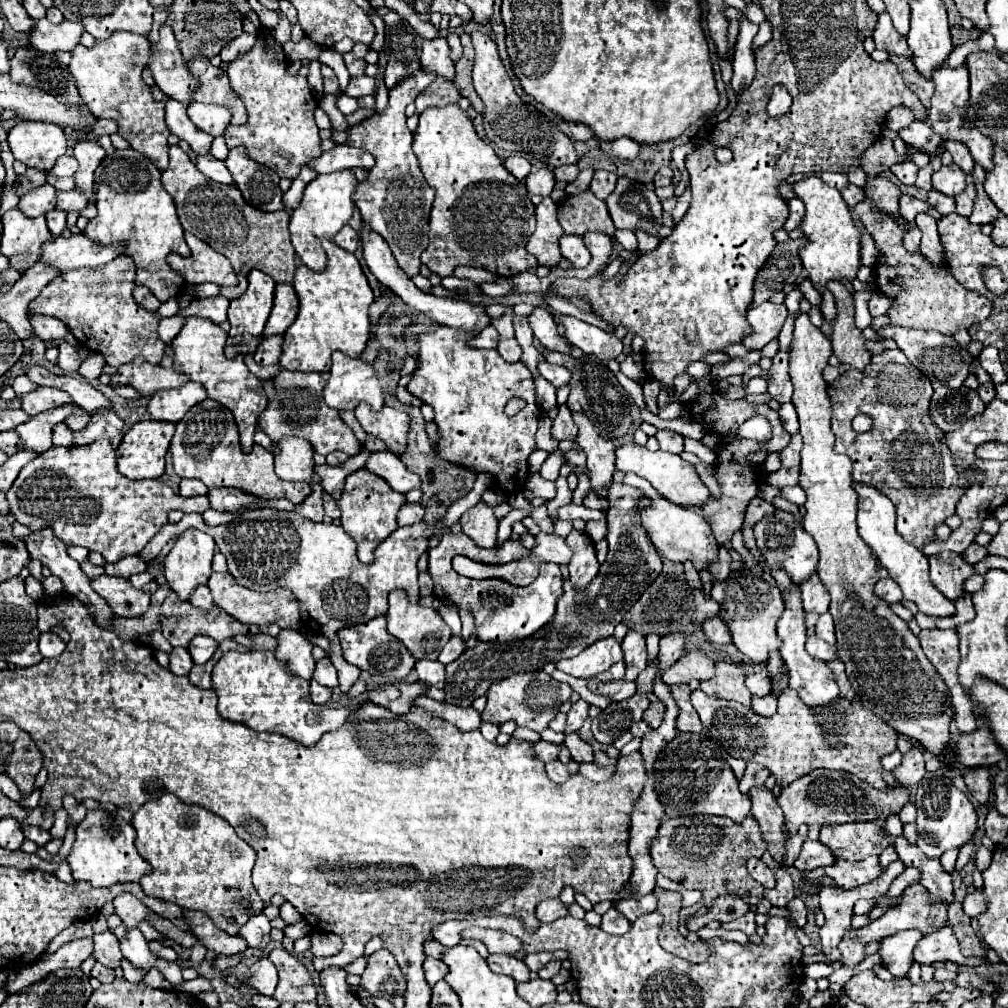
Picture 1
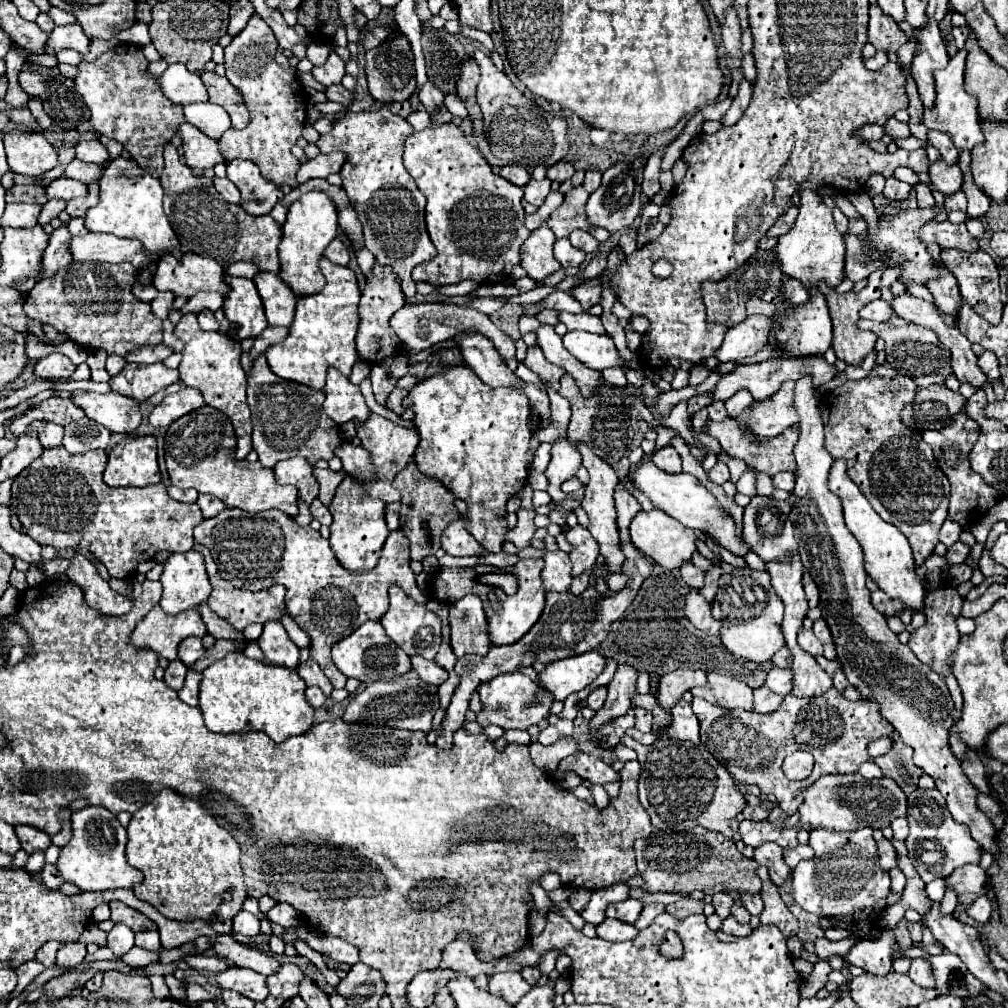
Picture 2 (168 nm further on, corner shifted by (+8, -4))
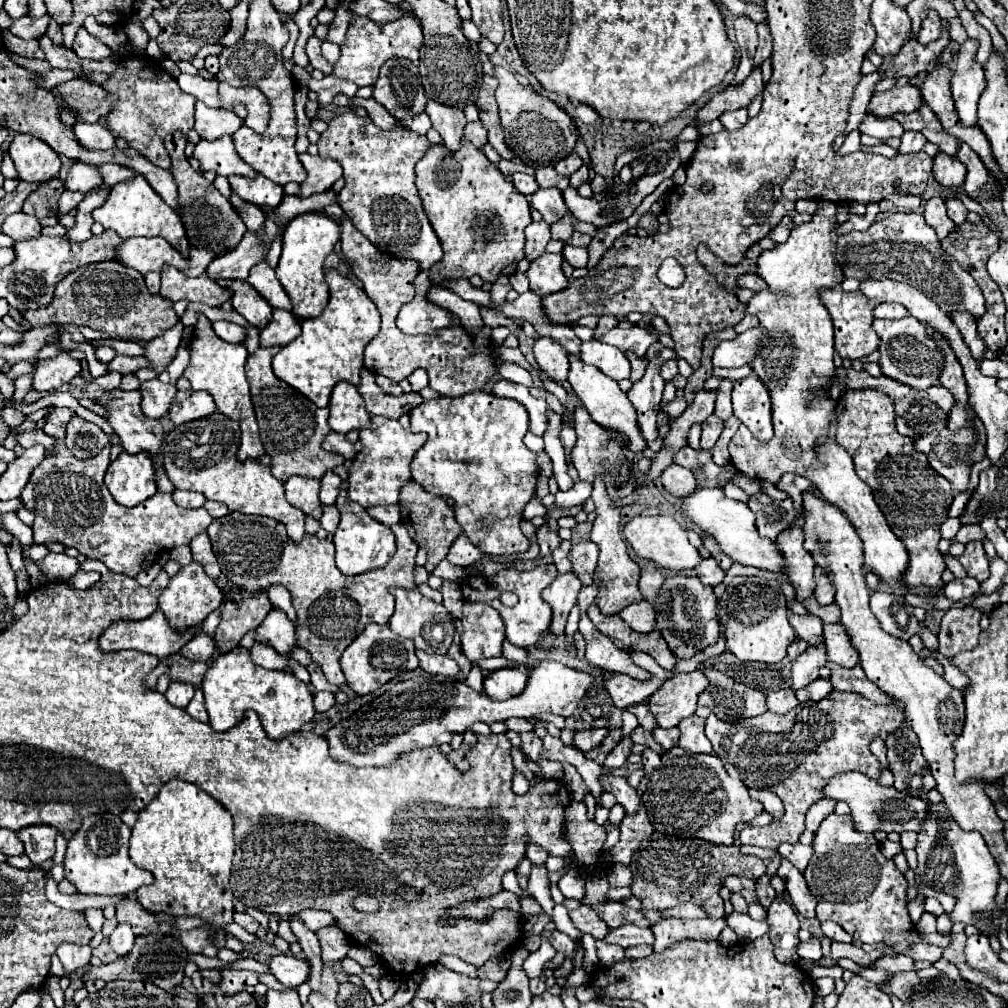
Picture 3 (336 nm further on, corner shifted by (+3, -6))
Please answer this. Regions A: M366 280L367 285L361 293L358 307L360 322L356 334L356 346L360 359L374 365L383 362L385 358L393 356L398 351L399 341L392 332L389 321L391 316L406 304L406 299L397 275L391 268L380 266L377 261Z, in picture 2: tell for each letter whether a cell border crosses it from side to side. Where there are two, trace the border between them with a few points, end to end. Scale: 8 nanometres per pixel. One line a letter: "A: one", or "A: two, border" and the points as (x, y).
A: one

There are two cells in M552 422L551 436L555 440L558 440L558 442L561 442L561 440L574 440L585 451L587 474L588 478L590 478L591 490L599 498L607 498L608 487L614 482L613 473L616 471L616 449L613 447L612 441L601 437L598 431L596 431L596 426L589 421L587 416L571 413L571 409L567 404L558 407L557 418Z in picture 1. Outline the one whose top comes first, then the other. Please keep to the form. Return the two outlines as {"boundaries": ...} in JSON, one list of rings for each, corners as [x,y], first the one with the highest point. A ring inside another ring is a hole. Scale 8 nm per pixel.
{"boundaries":[[[[563,404],[558,407],[557,418],[552,421],[551,436],[558,442],[561,440],[574,440],[578,434],[570,407]]],[[[572,413],[578,434],[574,441],[585,451],[588,478],[591,490],[599,498],[607,498],[608,487],[613,483],[613,473],[616,471],[616,449],[611,440],[601,437],[596,426],[587,416]]]]}

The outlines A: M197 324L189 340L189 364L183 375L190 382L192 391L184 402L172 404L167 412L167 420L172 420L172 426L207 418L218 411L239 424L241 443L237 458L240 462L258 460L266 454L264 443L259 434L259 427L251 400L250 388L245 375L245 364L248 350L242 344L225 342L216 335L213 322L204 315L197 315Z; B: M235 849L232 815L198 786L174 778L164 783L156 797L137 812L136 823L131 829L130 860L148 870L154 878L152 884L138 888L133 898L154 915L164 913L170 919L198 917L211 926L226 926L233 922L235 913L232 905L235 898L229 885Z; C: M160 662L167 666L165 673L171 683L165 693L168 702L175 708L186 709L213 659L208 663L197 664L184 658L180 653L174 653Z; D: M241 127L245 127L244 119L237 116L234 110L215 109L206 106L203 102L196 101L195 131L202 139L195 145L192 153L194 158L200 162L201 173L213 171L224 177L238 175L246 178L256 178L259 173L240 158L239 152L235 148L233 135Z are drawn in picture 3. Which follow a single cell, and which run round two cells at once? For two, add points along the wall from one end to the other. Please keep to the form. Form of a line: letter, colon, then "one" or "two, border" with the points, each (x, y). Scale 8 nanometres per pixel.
A: two, border (192, 391), (207, 391), (211, 395), (217, 410)
B: one
C: two, border (170, 682), (181, 681), (191, 683), (196, 687)
D: two, border (232, 135), (225, 134), (211, 141), (208, 139), (201, 140)

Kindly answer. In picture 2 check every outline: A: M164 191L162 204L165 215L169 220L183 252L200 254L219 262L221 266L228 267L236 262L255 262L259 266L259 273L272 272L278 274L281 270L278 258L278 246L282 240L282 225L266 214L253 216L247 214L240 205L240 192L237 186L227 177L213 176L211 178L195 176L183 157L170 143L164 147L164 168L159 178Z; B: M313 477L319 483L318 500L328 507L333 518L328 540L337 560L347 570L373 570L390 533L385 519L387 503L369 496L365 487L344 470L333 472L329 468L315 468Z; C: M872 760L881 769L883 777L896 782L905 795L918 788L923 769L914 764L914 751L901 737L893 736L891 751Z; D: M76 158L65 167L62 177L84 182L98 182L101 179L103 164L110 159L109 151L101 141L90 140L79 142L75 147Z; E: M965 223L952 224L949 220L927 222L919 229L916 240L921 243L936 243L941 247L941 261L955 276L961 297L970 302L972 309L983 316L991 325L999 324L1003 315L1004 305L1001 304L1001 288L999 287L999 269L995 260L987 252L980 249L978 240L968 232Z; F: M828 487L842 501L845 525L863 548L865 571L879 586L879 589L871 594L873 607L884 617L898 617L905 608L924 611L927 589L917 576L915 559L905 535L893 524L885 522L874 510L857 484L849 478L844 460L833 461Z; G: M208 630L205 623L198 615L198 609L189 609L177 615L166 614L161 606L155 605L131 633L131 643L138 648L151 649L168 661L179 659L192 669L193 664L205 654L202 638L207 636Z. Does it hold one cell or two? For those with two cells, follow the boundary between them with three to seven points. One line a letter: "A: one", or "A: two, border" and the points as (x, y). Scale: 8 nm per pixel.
A: two, border (212, 179), (211, 181), (216, 191), (226, 201), (239, 205)
B: two, border (348, 475), (338, 484), (329, 506)
C: one
D: two, border (76, 157), (86, 163), (102, 165)
E: two, border (980, 249), (971, 252), (963, 252), (953, 248), (942, 250)
F: two, border (879, 589), (882, 589), (890, 597), (897, 598), (905, 607)
G: two, border (201, 639), (195, 636), (187, 637), (177, 647), (178, 658)

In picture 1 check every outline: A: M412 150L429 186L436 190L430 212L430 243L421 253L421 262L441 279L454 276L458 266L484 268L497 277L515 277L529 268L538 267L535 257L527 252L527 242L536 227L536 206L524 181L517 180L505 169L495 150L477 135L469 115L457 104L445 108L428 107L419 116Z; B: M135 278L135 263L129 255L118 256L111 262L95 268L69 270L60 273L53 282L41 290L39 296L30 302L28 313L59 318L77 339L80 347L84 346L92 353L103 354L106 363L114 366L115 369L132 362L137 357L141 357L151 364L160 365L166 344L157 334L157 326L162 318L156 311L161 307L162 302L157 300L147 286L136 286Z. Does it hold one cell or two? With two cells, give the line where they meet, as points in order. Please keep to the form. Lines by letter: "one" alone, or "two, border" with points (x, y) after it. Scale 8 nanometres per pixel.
A: one
B: two, border (136, 286), (132, 290), (132, 296), (146, 309), (155, 312)

